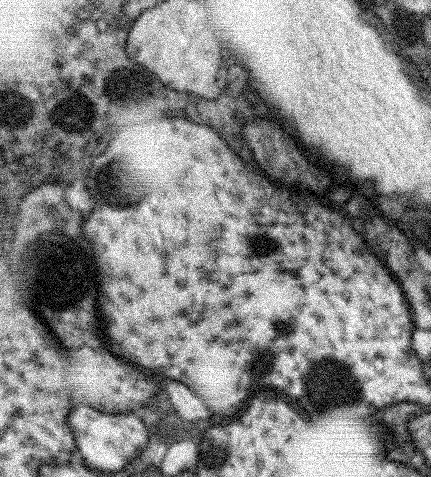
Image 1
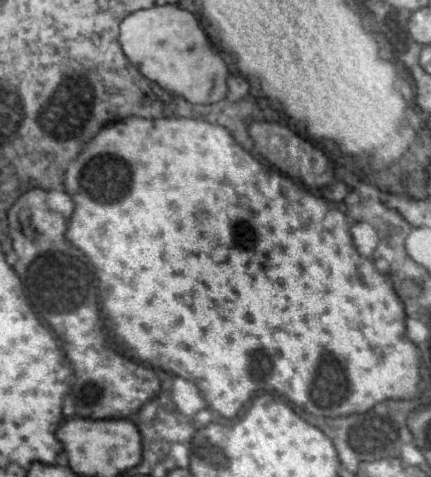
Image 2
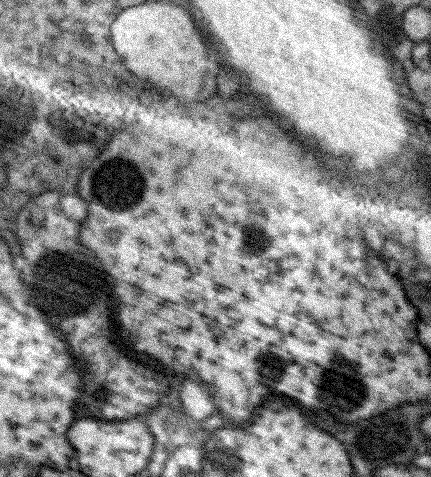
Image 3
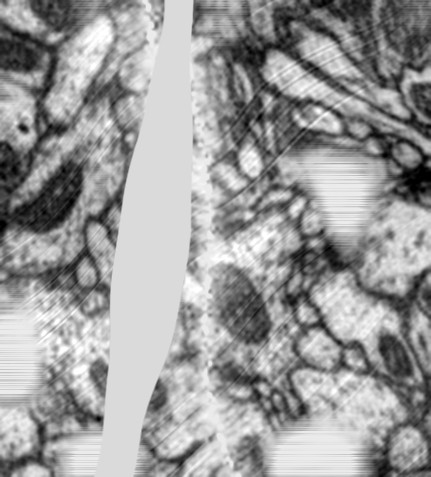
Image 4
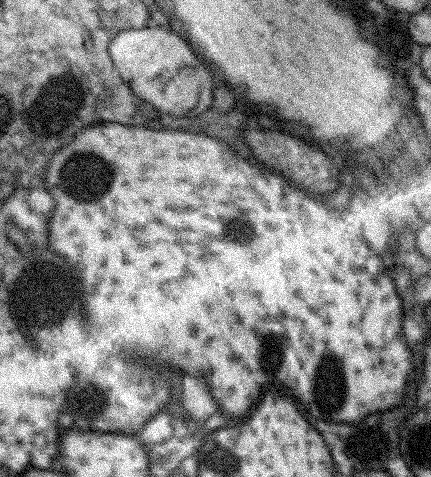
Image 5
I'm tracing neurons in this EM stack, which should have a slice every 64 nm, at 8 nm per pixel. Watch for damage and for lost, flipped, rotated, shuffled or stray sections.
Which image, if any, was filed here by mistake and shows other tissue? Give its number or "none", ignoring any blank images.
4

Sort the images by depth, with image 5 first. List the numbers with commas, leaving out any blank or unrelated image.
5, 2, 3, 1

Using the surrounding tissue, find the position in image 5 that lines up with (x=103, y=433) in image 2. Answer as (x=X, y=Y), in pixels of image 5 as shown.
(x=106, y=445)

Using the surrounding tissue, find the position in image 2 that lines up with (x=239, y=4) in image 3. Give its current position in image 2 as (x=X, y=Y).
(x=249, y=8)

